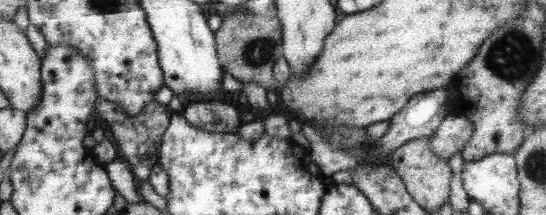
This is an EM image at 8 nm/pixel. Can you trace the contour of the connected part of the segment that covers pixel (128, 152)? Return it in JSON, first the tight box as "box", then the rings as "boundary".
{"box":[95,100,171,184],"boundary":[[[95,100],[95,115],[107,125],[109,133],[113,135],[115,145],[119,149],[119,158],[125,161],[130,167],[133,178],[137,184],[148,180],[149,172],[155,163],[158,163],[158,149],[165,128],[168,126],[171,112],[155,100],[149,101],[144,109],[137,116],[129,116],[122,113],[116,106],[109,101]]]}

